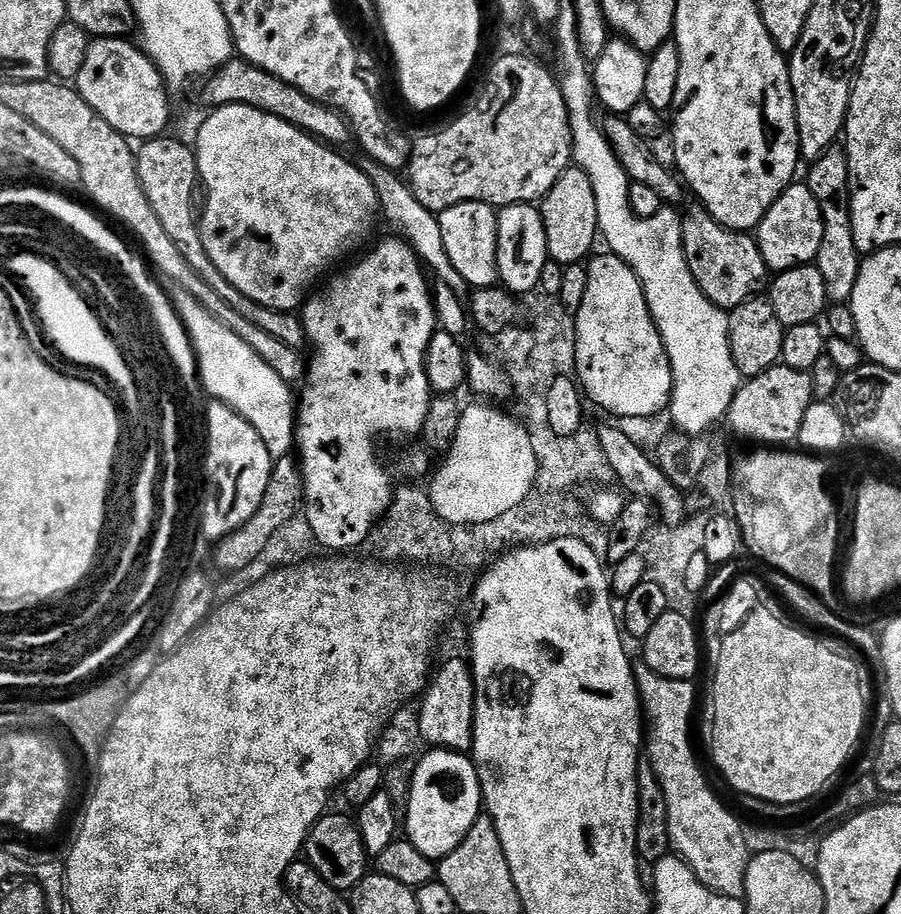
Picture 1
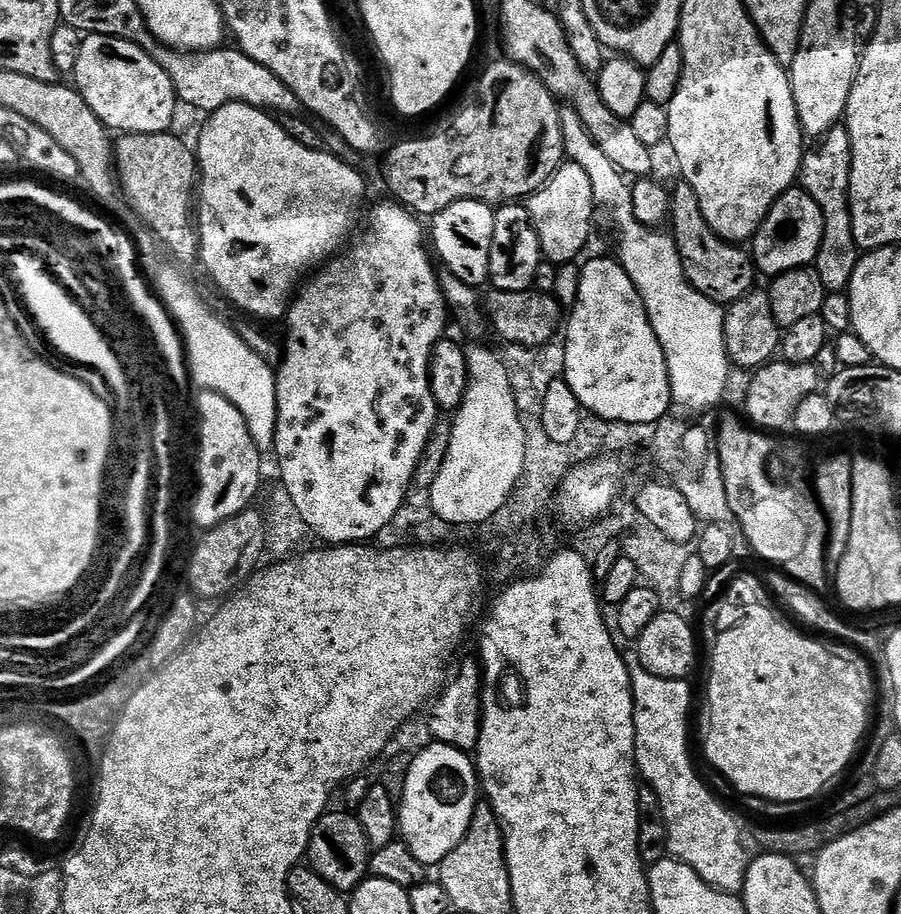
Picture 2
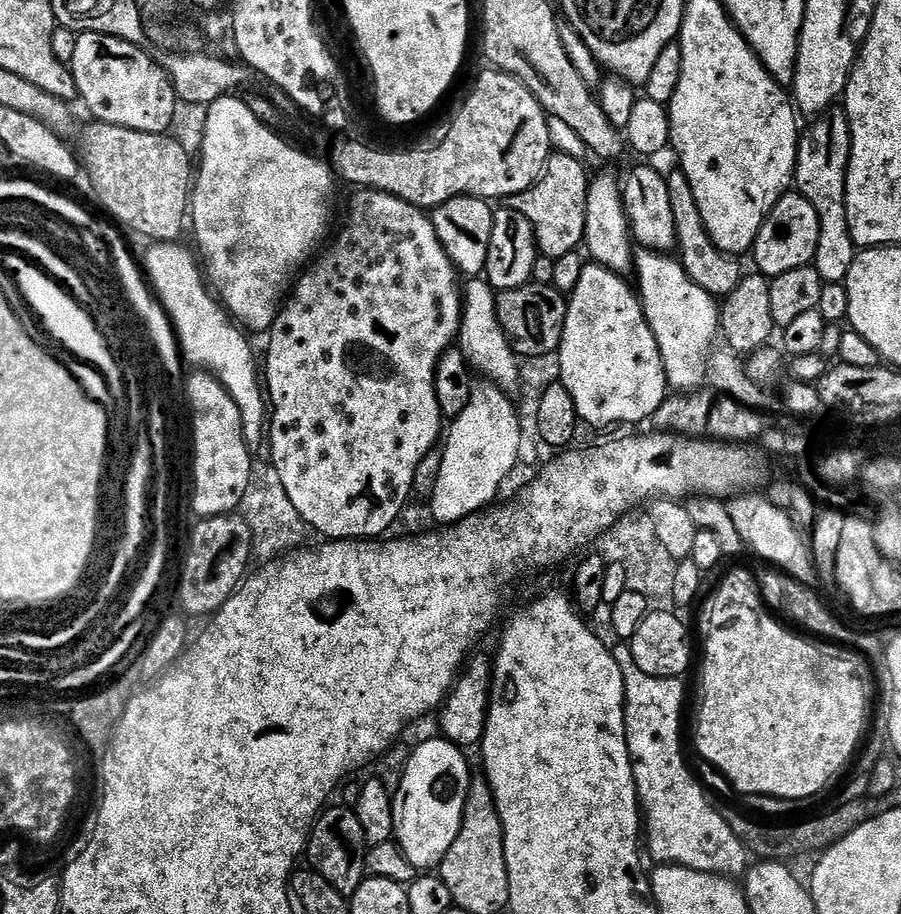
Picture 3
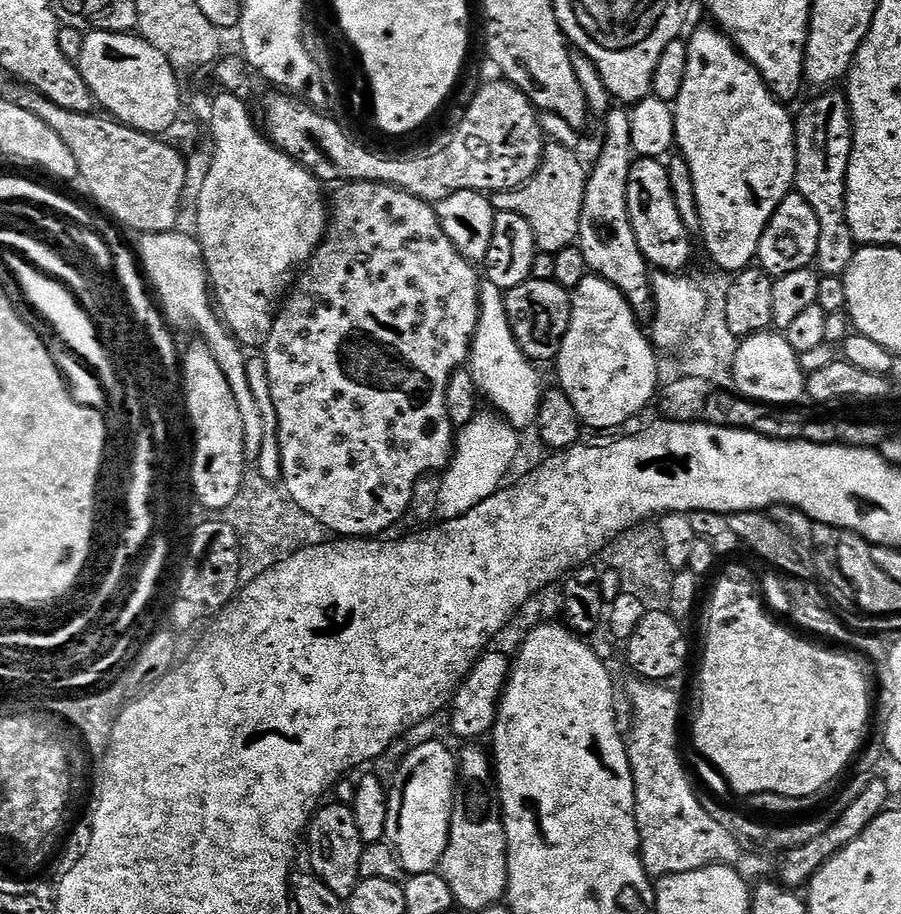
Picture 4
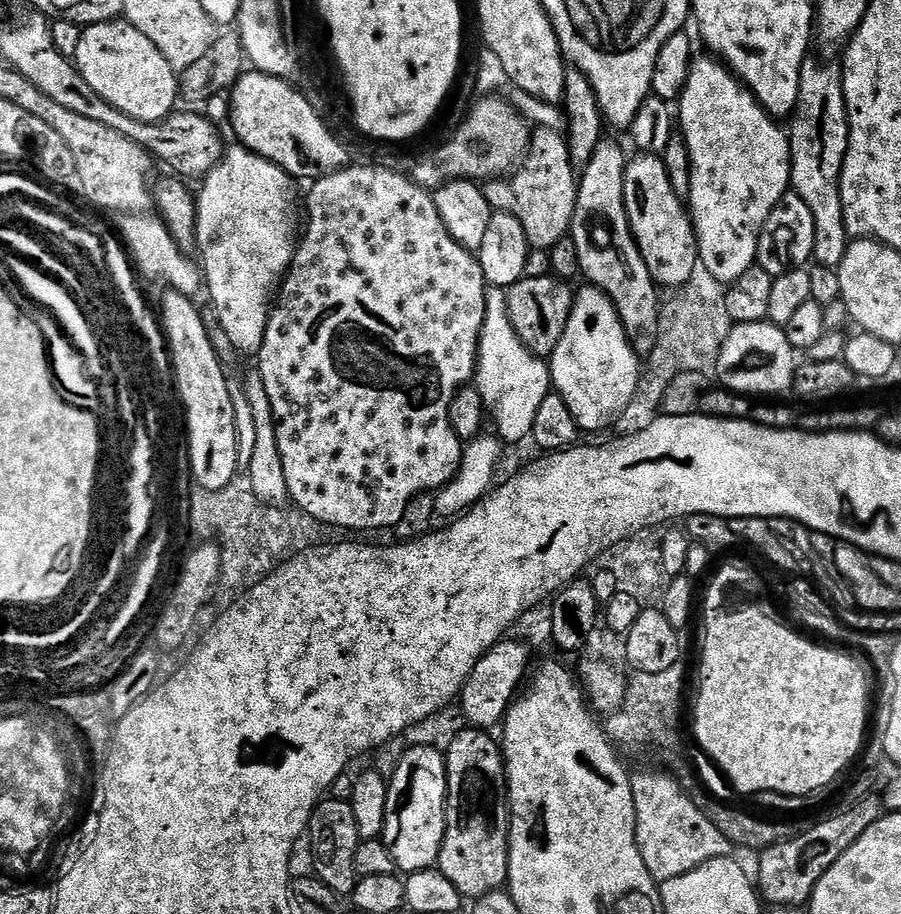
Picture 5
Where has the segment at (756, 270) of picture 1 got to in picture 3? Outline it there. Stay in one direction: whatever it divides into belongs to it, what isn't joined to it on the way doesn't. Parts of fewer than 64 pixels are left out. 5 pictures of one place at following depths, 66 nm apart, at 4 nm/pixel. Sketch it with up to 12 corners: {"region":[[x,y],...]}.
{"region":[[665,177],[678,259],[714,298],[727,297],[744,270],[720,252],[698,213],[689,180]]}

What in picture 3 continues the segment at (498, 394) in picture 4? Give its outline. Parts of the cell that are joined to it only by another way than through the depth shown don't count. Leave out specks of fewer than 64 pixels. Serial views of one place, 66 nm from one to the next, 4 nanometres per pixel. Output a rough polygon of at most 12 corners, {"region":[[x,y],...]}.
{"region":[[484,278],[462,288],[460,353],[481,377],[515,389],[521,365]]}

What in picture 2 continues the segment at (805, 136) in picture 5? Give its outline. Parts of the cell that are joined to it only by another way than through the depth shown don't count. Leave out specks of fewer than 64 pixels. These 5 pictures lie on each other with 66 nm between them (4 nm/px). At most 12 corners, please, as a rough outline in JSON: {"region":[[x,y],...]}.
{"region":[[847,127],[803,153],[798,184],[824,219],[821,289],[843,293],[852,271]]}

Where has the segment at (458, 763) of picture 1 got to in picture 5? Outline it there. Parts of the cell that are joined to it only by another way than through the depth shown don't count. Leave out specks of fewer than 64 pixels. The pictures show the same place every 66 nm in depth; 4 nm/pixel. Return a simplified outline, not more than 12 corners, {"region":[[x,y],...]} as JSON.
{"region":[[409,747],[388,780],[382,839],[401,873],[437,867],[445,753]]}

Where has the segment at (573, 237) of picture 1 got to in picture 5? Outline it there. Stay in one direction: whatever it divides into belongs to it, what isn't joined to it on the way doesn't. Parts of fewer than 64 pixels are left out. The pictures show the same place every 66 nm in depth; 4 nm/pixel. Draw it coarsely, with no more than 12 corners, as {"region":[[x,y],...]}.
{"region":[[531,133],[526,159],[483,185],[529,245],[569,235],[578,172],[565,137]]}

